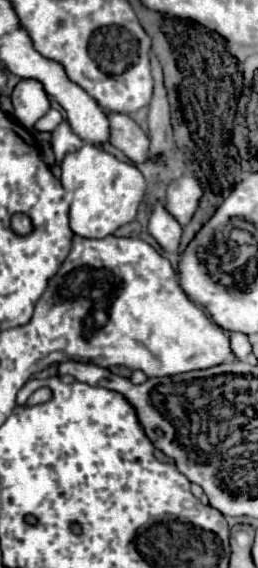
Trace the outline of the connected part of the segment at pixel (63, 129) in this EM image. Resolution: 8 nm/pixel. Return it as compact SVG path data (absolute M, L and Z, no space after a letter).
M63 121L63 123L51 133L51 147L53 147L53 153L55 153L57 163L61 163L61 159L63 159L69 151L79 151L83 145L85 145L85 141L71 131L71 127L69 127L67 121Z

